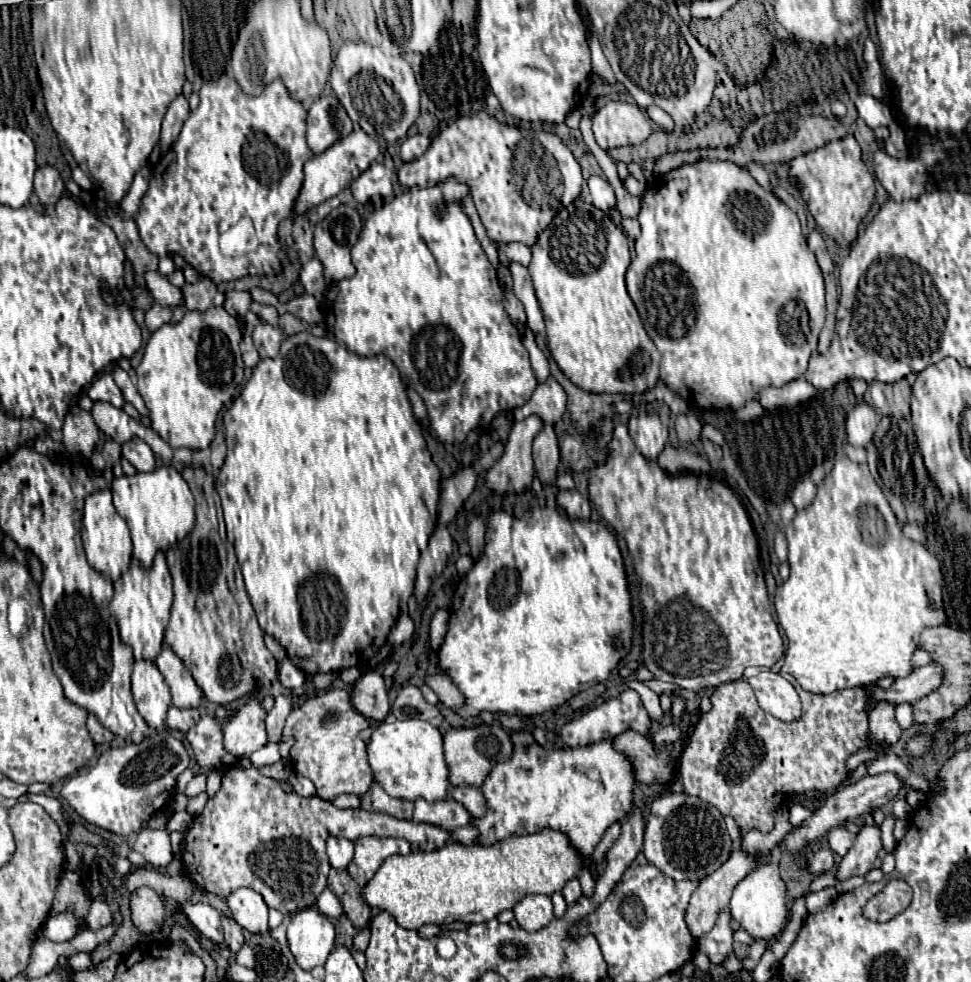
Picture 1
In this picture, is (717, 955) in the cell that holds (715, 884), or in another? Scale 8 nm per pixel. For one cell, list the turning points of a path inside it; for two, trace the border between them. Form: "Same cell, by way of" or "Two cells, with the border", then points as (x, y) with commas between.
Two cells, with the border (696, 941), (713, 929), (719, 912), (728, 909)

